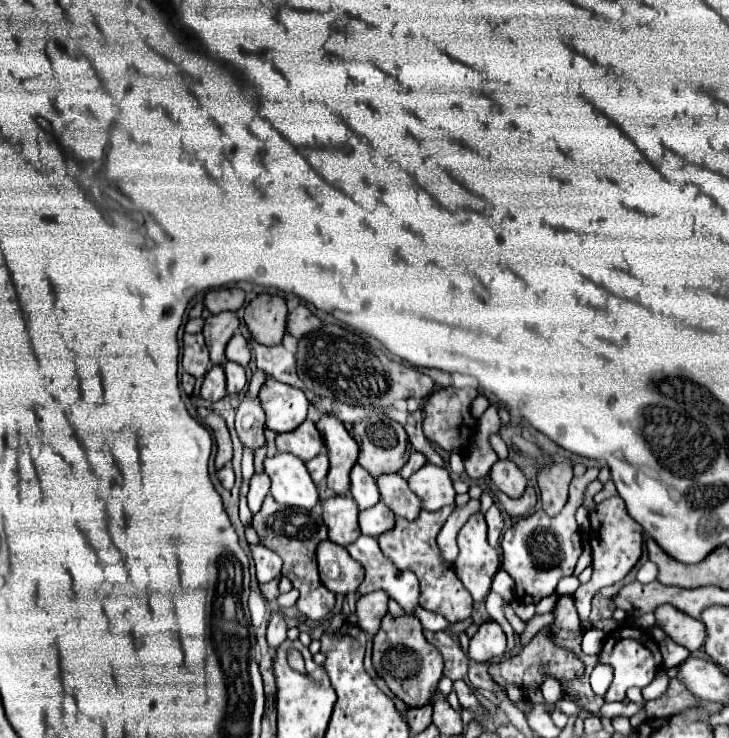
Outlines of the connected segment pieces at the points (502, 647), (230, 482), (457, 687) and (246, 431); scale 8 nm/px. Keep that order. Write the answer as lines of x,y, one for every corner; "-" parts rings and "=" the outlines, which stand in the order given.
486,621
470,639
468,657
472,661
488,661
492,657
504,655
504,651
506,651
506,635
502,627
496,621
=
228,463
226,467
222,467
218,473
216,473
216,477
220,479
220,483
222,483
222,487
224,489
232,489
234,487
234,471
232,471
232,465
=
454,681
454,691
456,691
458,701
460,701
460,705
462,705
464,709
470,709
470,707
476,705
476,697
474,697
472,689
470,689
464,681
=
244,393
242,403
238,407
236,413
236,431
242,439
242,443
250,449
258,449
260,445
264,445
264,411
260,405
258,397
248,397
248,393

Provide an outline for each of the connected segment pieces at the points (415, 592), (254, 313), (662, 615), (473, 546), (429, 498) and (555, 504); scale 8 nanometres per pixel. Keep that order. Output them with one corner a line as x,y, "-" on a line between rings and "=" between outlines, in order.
362,535
346,549
366,569
366,579
358,589
362,595
384,589
392,599
402,605
408,615
416,613
420,589
418,579
412,575
412,571
398,571
394,563
380,551
378,541
374,537
=
258,295
246,305
244,321
262,345
280,345
286,333
286,301
278,295
=
662,605
654,613
656,613
656,621
664,629
664,633
668,637
672,637
672,641
676,641
678,645
682,645
690,651
696,651
698,647
704,645
706,625
700,619
694,619
670,605
=
482,513
472,515
460,529
458,547
460,555
454,561
454,571
462,585
472,593
472,599
480,603
490,593
492,577
500,567
500,557
488,543
=
426,463
408,479
410,489
422,499
422,509
438,511
446,505
454,505
454,487
446,467
436,467
=
554,463
538,471
538,487
542,495
542,509
548,515
558,515
568,501
568,485
572,481
570,463

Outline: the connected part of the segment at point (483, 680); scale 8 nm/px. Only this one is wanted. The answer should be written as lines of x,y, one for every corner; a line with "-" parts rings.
470,663
470,669
468,669
468,679
472,683
472,687
482,687
482,689
494,689
494,691
500,691
502,693
502,687
498,687
490,675
488,675
488,665
482,665
482,663

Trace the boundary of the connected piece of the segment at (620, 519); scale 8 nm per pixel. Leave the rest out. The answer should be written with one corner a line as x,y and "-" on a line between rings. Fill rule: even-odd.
616,495
616,497
610,497
606,501
602,501
599,505
590,507
590,533
594,533
590,537
590,547
592,547
592,579
582,585
580,589
576,589
576,593
572,595
574,597
574,603
576,603
576,609
578,609
578,615
582,621
588,621
588,615
590,615
590,601
592,597
606,585
614,585
618,581
622,581
630,569
638,563
640,555
642,555
642,527
630,519
626,507
624,507
624,501
-
592,523
600,523
600,527
594,529

